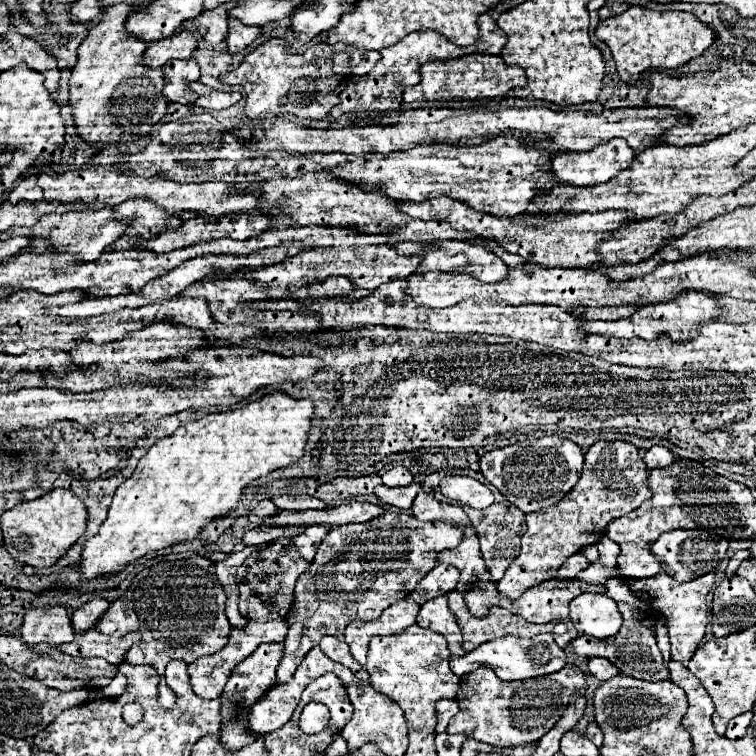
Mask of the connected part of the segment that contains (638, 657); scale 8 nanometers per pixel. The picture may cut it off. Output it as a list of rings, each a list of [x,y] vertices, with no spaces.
[[[619,602],[619,610],[623,614],[623,626],[621,630],[605,640],[593,638],[593,636],[579,636],[571,642],[573,650],[581,656],[593,658],[593,656],[601,656],[611,660],[623,674],[631,676],[631,678],[641,678],[641,680],[651,680],[651,682],[659,682],[659,680],[669,680],[669,668],[663,662],[663,656],[655,644],[655,632],[651,632],[651,616],[635,606],[629,606],[625,602]]]

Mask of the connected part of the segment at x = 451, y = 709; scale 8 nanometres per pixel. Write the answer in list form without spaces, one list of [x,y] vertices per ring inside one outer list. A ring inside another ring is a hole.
[[[439,700],[439,704],[437,704],[437,728],[435,728],[435,732],[439,734],[439,732],[445,732],[445,728],[447,728],[447,722],[457,714],[457,700]]]

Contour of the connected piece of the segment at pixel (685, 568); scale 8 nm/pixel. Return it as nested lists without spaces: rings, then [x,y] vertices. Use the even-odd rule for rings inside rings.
[[[703,530],[667,532],[651,544],[651,552],[663,566],[663,572],[679,582],[695,580],[719,564],[717,556],[711,556],[711,532]]]

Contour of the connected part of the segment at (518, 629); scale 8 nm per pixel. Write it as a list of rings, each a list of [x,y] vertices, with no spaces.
[[[453,590],[447,596],[449,596],[449,606],[455,612],[459,626],[463,630],[463,648],[465,650],[475,650],[483,642],[491,642],[491,640],[507,636],[507,634],[533,638],[543,632],[553,634],[553,628],[555,628],[555,622],[529,624],[521,616],[515,616],[499,606],[491,606],[485,618],[475,618],[475,616],[471,616],[469,608],[465,608],[463,594]]]

